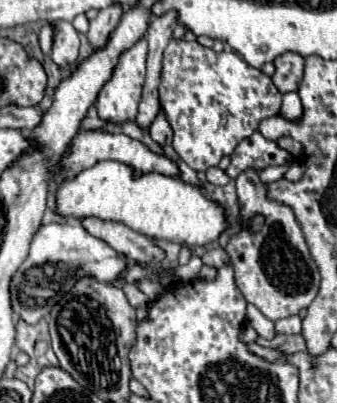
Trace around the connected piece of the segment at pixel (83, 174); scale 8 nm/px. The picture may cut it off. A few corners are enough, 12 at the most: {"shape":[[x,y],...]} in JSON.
{"shape":[[101,160],[57,184],[55,212],[207,246],[229,228],[199,186]]}

